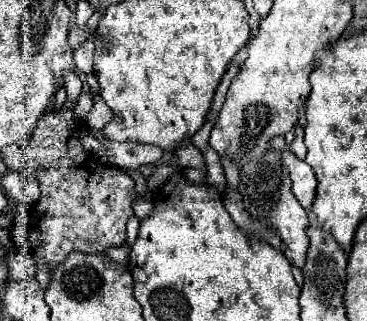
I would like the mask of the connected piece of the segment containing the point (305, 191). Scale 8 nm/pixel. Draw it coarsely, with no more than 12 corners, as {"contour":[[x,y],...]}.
{"contour":[[284,150],[294,196],[310,212],[316,176],[304,160]]}

